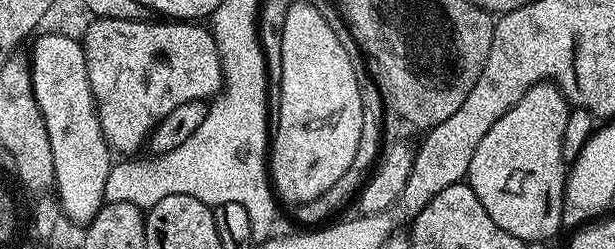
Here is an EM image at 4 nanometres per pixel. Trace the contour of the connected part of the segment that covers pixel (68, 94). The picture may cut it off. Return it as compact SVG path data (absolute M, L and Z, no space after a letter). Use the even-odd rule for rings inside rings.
M43 32L39 33L33 42L34 47L31 48L30 54L28 53L32 92L36 96L36 104L40 106L44 124L48 128L48 144L52 144L54 186L56 191L58 190L56 199L61 206L65 221L75 222L79 228L85 228L104 205L104 183L108 180L108 172L112 169L112 151L102 135L98 109L94 107L84 48L79 39Z

